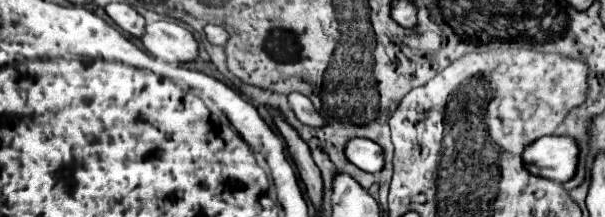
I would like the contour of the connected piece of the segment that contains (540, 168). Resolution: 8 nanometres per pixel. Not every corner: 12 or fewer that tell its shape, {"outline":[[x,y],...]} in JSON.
{"outline":[[543,136],[523,160],[537,176],[567,182],[575,176],[579,144]]}

